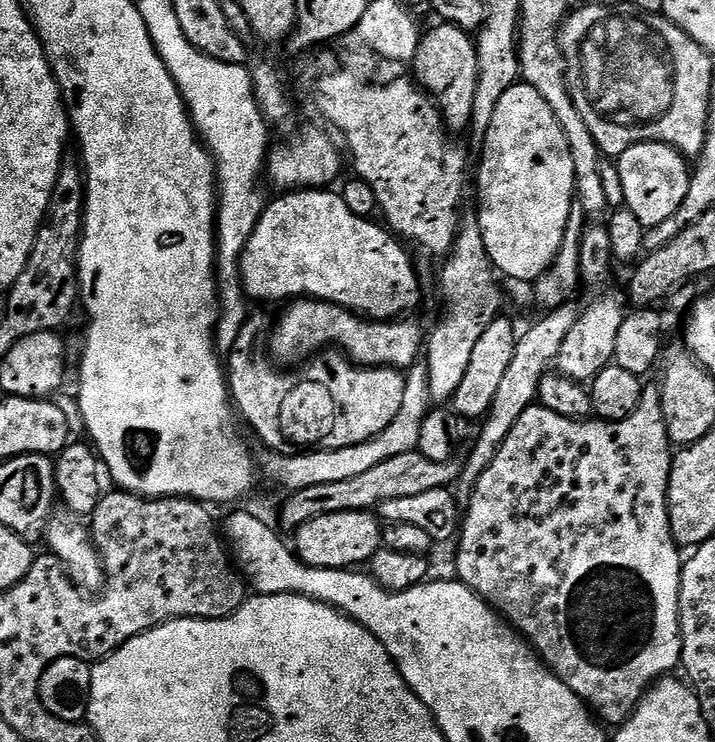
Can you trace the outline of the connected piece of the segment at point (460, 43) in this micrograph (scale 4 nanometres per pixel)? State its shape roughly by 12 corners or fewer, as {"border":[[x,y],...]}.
{"border":[[447,22],[420,37],[414,79],[453,133],[472,123],[473,37]]}

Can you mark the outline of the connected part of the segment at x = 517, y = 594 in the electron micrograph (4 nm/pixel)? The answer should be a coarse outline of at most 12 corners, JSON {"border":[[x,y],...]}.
{"border":[[659,387],[525,410],[459,583],[605,725],[680,664]]}

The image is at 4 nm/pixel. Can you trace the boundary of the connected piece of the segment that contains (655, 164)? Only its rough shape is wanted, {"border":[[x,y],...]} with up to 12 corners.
{"border":[[669,144],[618,158],[624,203],[645,229],[682,206],[690,164]]}

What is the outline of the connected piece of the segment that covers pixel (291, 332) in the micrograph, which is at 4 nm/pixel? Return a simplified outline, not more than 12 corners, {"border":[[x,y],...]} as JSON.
{"border":[[293,299],[271,325],[280,366],[335,346],[357,365],[407,370],[425,329]]}

